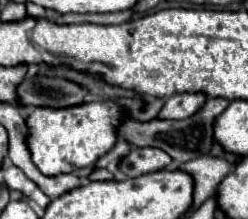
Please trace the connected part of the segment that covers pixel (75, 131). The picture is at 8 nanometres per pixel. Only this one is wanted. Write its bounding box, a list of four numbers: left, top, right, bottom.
[26,101,124,175]

